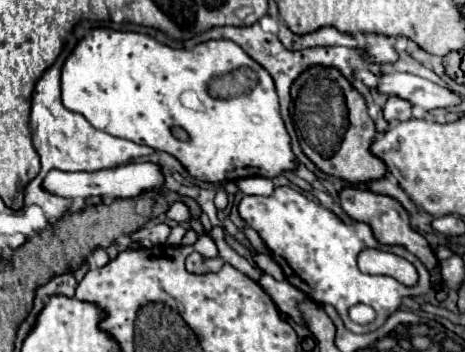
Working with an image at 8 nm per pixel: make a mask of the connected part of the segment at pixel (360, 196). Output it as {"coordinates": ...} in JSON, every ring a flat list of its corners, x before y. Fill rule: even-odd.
{"coordinates":[[346,187,340,193,340,203,344,213,354,219,354,221,362,221,366,225,372,227,372,233,376,237,378,243,382,245,402,245,406,247,410,253,414,253,428,271,432,271,438,263,432,247,428,245,428,241,410,227,410,215,404,211,404,207,400,207,400,203,396,203,396,199,388,199,386,195,374,195,366,189,354,189,354,187]]}

